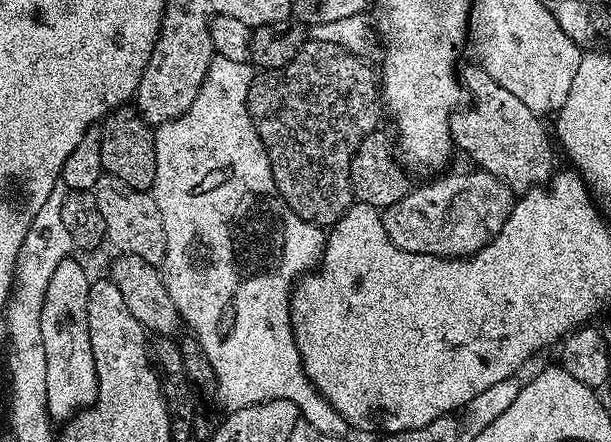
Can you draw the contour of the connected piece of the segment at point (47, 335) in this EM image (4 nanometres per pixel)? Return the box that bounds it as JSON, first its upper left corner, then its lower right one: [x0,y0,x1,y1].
[41,256,97,424]

